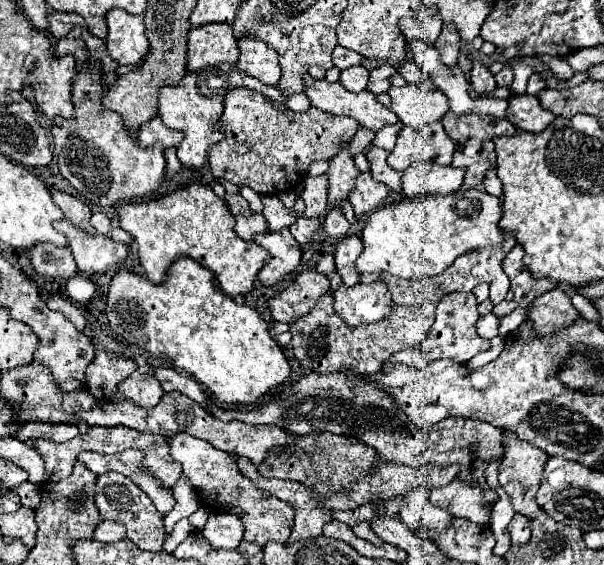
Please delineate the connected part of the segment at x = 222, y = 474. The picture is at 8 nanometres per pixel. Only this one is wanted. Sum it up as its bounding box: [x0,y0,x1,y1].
[165,433,293,547]

